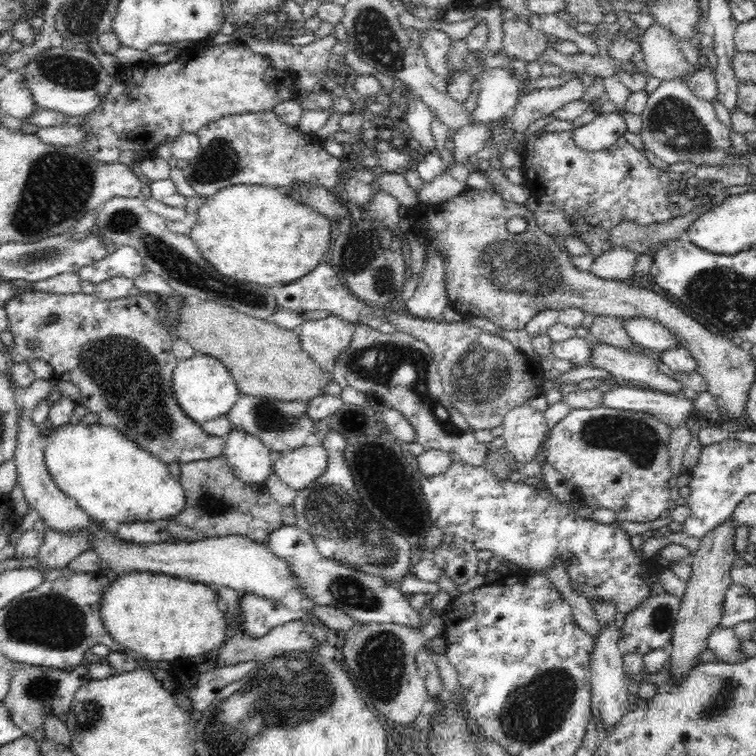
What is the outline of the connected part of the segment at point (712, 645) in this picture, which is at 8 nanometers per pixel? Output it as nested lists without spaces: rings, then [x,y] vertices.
[[[718,626],[710,632],[706,641],[708,641],[708,650],[720,662],[738,664],[747,659],[740,651],[740,638],[733,628]]]

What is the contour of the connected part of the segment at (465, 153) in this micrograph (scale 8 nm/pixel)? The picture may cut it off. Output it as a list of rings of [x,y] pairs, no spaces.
[[[480,123],[470,126],[462,126],[458,130],[450,132],[454,142],[452,163],[462,163],[467,157],[476,155],[477,152],[486,148],[485,144],[489,137],[489,128]]]

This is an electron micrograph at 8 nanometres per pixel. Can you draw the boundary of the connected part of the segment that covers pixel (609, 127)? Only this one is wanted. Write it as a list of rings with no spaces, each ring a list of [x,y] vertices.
[[[619,111],[619,113],[602,113],[590,123],[575,128],[572,133],[578,148],[598,152],[614,144],[626,130],[626,121]]]

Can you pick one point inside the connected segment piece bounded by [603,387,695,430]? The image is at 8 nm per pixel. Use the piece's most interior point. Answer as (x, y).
(672, 410)

